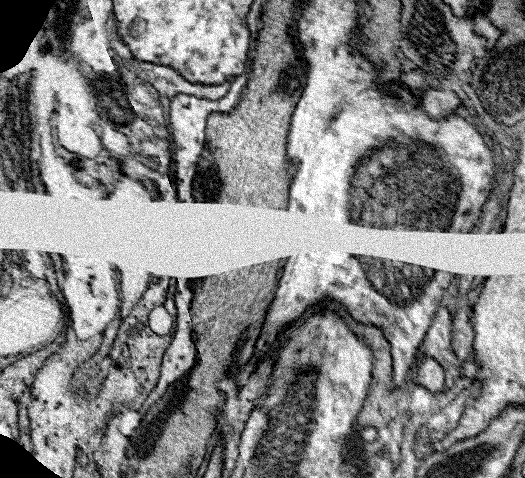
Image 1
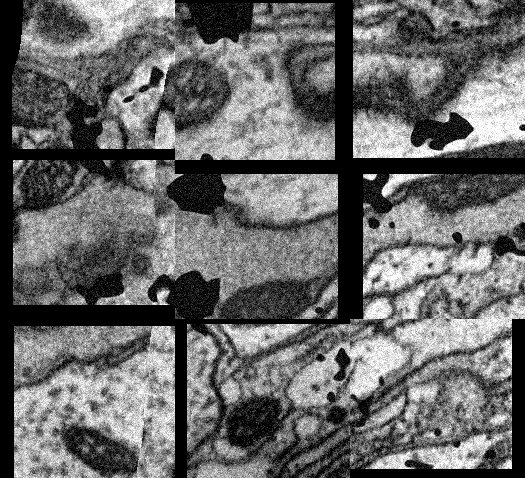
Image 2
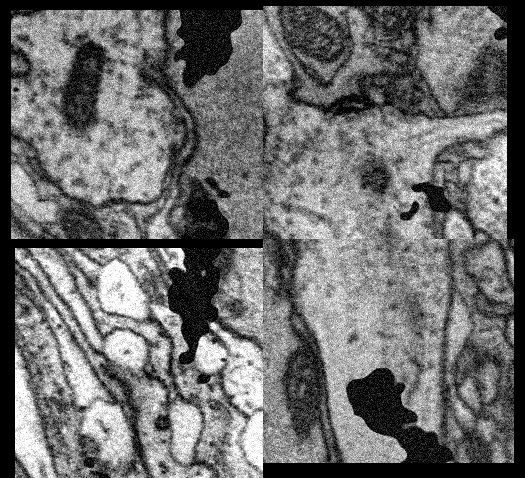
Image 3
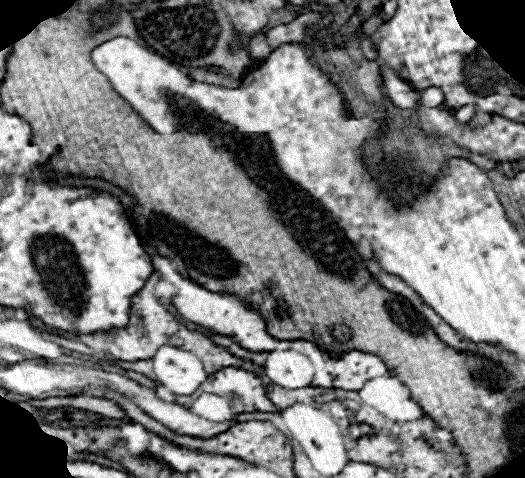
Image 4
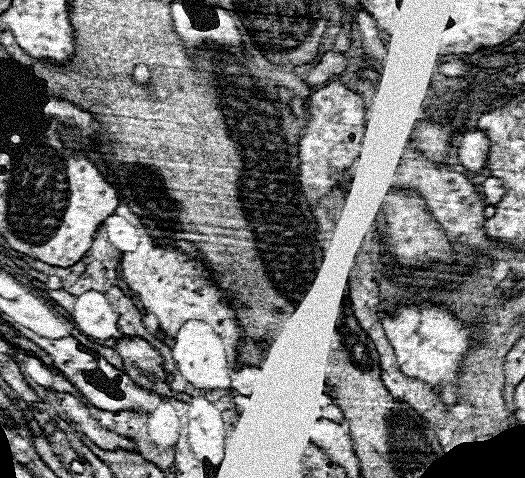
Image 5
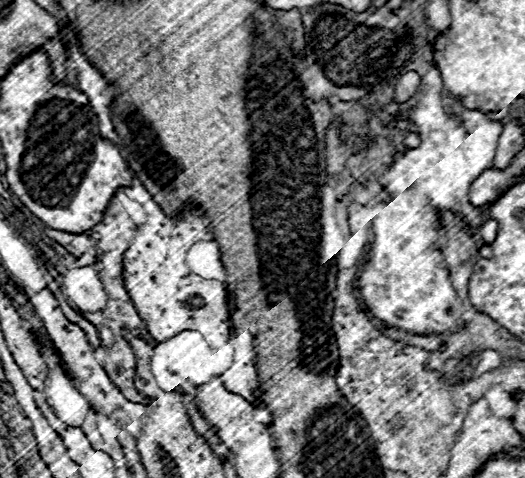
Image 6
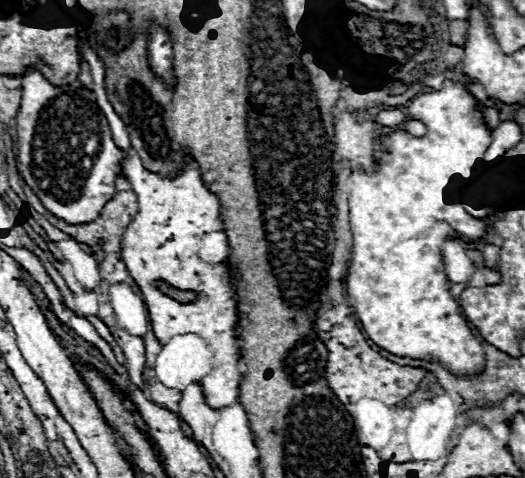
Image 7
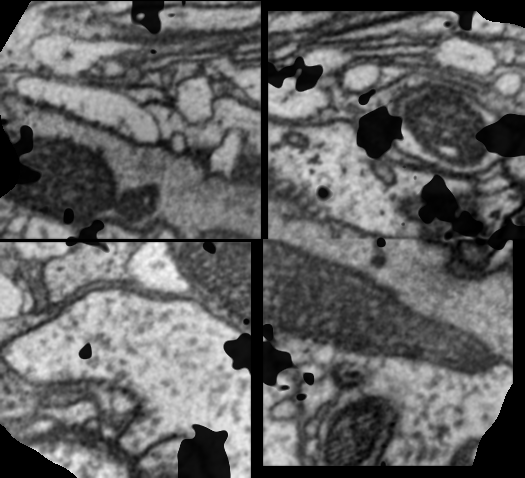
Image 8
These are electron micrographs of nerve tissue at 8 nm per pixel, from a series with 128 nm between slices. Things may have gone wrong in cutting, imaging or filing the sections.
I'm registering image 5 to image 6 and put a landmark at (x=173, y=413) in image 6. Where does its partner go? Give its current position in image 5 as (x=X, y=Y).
(x=194, y=432)

